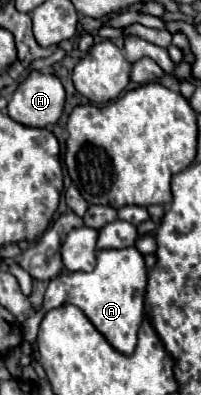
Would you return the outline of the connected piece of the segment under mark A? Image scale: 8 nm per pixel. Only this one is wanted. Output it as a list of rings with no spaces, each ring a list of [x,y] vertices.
[[[137,248],[101,250],[97,254],[97,266],[91,272],[59,274],[49,283],[41,311],[34,312],[22,324],[23,338],[33,346],[46,312],[67,302],[77,306],[91,320],[91,324],[109,340],[109,344],[115,350],[123,354],[133,354],[137,346],[137,330],[145,314],[145,290],[147,290],[147,266]]]

